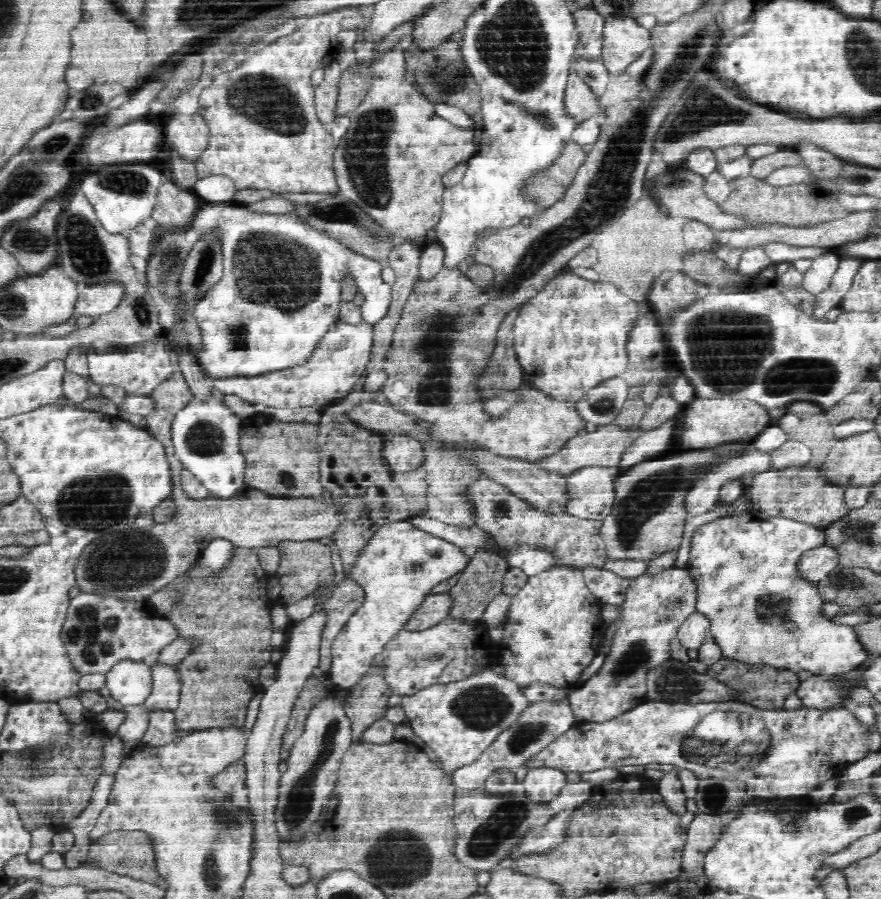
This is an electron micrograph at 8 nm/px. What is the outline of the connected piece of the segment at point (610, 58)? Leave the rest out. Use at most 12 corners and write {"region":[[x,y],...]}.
{"region":[[624,16],[605,21],[602,59],[621,74],[650,46],[650,30]]}

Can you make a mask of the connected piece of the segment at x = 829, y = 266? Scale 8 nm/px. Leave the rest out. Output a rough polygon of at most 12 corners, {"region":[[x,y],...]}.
{"region":[[832,252],[812,259],[801,286],[817,295],[832,282],[841,255]]}

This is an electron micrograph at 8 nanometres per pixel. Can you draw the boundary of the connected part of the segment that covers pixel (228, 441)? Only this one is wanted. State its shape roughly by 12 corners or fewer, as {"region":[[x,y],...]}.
{"region":[[194,396],[173,422],[183,467],[210,495],[244,487],[241,420]]}

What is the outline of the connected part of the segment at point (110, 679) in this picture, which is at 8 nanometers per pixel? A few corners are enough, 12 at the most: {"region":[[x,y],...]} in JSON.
{"region":[[118,660],[105,675],[111,696],[142,705],[152,688],[145,660]]}

